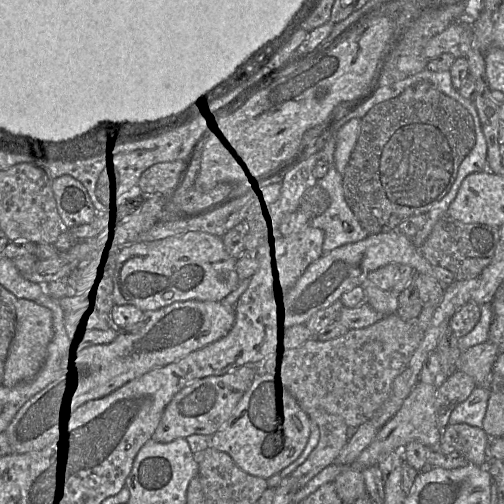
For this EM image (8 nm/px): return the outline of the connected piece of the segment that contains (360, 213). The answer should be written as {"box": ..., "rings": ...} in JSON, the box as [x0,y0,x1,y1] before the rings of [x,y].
{"box":[343,80,485,235],"rings":[[[426,80],[417,82],[405,89],[398,97],[375,105],[361,118],[360,135],[343,174],[343,193],[350,210],[360,225],[368,232],[368,235],[397,230],[399,224],[405,219],[428,213],[451,189],[461,163],[474,148],[474,142],[478,141],[477,134],[485,138],[474,102],[464,98],[460,92],[450,84],[449,89],[445,89],[447,92],[445,92],[445,95],[440,95],[440,92],[432,92],[429,90],[435,90],[435,88],[426,87]]]}

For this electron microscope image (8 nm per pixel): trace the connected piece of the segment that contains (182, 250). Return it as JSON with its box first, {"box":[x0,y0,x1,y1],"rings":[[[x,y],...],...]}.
{"box":[117,232,241,312],"rings":[[[188,232],[185,235],[153,241],[148,245],[145,243],[139,242],[123,250],[123,269],[117,294],[118,306],[132,305],[145,312],[154,312],[176,302],[189,300],[221,302],[241,281],[236,270],[237,259],[226,251],[219,236],[206,232]]]}

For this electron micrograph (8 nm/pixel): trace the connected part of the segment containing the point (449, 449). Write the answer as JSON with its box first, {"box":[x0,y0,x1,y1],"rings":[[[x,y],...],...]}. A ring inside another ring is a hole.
{"box":[440,424,489,467],"rings":[[[448,424],[441,432],[440,444],[444,453],[457,453],[470,464],[486,467],[489,439],[482,428]]]}

